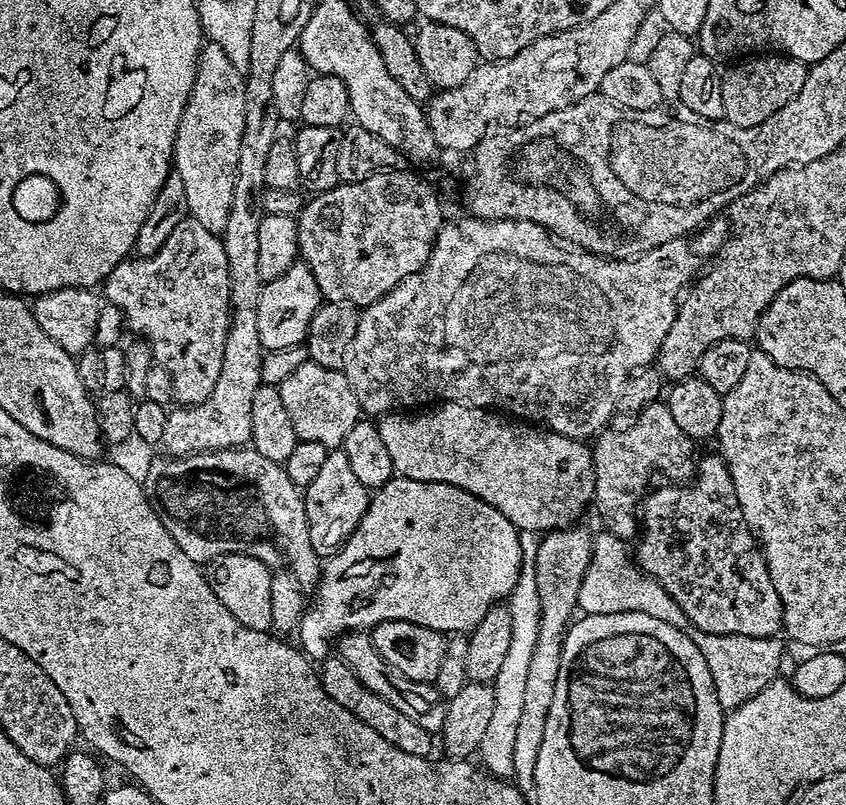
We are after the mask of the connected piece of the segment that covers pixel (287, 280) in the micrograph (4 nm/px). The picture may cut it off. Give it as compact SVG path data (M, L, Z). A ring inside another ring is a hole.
M297 262L282 274L282 278L267 281L258 298L258 338L265 352L278 352L301 347L308 339L308 327L316 311L322 307L322 297L314 276L302 262Z

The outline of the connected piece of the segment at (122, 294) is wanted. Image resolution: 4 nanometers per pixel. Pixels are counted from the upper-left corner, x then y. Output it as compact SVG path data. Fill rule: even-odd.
M195 222L181 223L174 234L166 238L166 243L162 250L158 250L158 254L129 258L114 266L102 285L102 296L123 314L127 331L132 331L132 334L148 344L155 367L159 371L161 368L172 383L177 405L193 406L210 398L214 382L218 382L218 373L222 370L222 346L226 346L230 315L230 286L223 239Z

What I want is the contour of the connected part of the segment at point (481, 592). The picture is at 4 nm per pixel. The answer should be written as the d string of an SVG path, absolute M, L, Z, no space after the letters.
M393 475L392 479L371 493L366 514L362 514L362 522L358 522L354 534L343 544L339 552L323 565L320 583L314 589L316 597L313 600L311 597L310 603L304 610L298 633L298 639L300 639L298 644L309 661L320 662L329 655L328 647L331 644L333 647L334 642L339 641L341 636L363 633L382 622L394 622L395 620L414 622L418 626L426 626L430 630L438 630L445 634L467 634L478 626L478 622L482 622L482 618L497 602L511 596L518 582L519 573L520 537L518 530L505 516L493 512L487 506L481 506L476 497L471 496L468 492L461 492L460 489L449 484L427 484L417 480L408 480L405 476Z

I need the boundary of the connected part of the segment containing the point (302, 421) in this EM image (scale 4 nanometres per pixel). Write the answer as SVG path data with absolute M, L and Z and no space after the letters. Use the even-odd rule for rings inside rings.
M306 362L286 378L279 386L282 406L290 414L290 423L294 426L297 441L316 442L323 448L336 450L343 445L346 434L361 419L362 413L354 394L350 391L343 375L335 368L322 368Z

